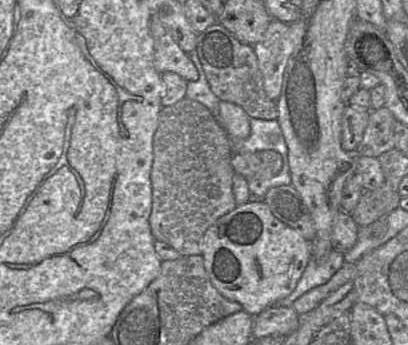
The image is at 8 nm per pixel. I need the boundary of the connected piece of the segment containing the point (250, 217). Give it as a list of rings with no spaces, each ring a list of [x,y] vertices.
[[[255,198],[237,205],[217,219],[204,233],[200,249],[212,285],[226,299],[240,303],[243,310],[253,317],[277,305],[293,292],[311,258],[310,243],[295,229],[276,218],[263,200]]]

